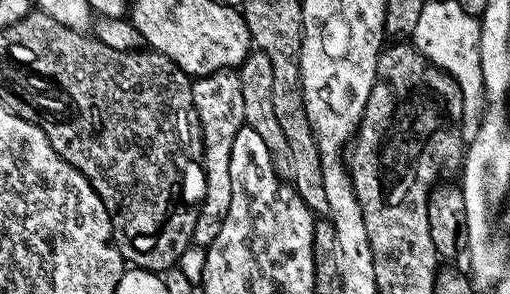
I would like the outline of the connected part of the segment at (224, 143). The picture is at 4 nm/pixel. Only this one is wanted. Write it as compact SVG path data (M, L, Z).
M226 70L196 77L193 80L193 101L201 123L201 165L205 167L207 182L201 213L195 222L193 244L208 246L215 241L231 206L231 145L235 143L235 134L239 134L239 130L245 127L240 75L236 71Z

